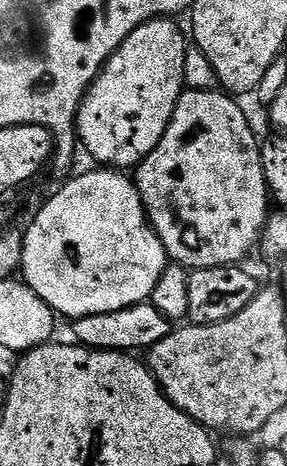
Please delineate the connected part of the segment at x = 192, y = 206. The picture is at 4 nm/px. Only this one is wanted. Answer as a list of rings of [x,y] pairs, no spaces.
[[[184,89],[182,96],[177,100],[173,116],[165,128],[165,136],[161,136],[157,148],[153,148],[153,152],[149,152],[149,156],[145,156],[145,160],[139,163],[137,167],[139,175],[134,175],[133,178],[135,185],[139,187],[139,195],[143,201],[143,206],[147,210],[147,220],[154,228],[155,235],[161,240],[168,259],[188,271],[200,270],[201,268],[217,268],[218,266],[234,266],[242,263],[244,261],[242,258],[254,246],[256,249],[260,245],[263,227],[266,226],[269,217],[269,209],[267,210],[267,206],[269,207],[269,195],[265,184],[265,176],[263,175],[261,156],[259,155],[261,142],[260,139],[255,139],[255,134],[251,131],[251,126],[247,123],[247,118],[243,115],[242,108],[235,102],[238,101],[234,97],[228,96],[218,89]]]

